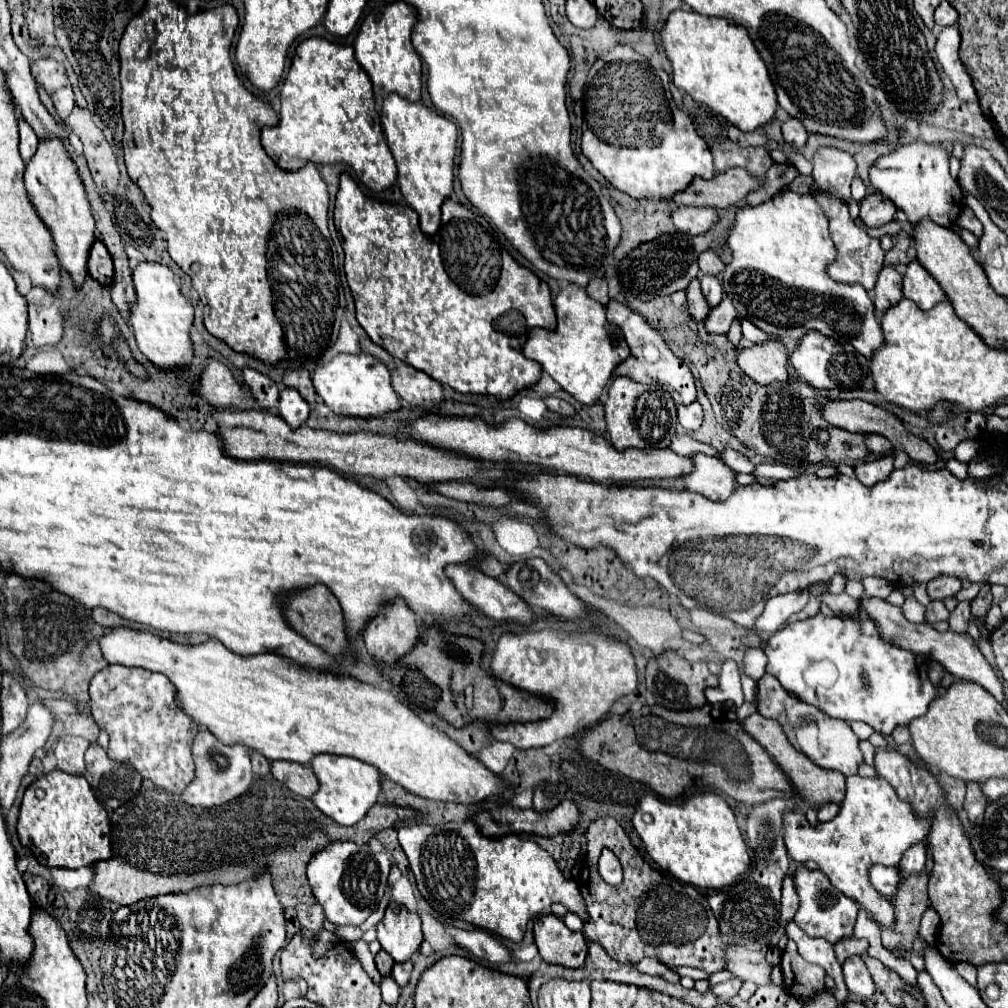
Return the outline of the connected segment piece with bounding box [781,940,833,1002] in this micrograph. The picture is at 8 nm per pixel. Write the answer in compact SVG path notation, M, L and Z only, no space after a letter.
M793 940L787 942L787 948L781 956L781 972L783 972L783 988L787 990L787 994L803 1002L809 1002L825 992L833 994L825 986L825 970L817 964L803 960Z

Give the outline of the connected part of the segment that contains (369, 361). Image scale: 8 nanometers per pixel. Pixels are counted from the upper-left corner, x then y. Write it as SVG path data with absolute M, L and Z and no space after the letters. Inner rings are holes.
M337 354L331 362L319 364L313 370L311 380L323 402L343 416L383 416L387 410L399 408L399 398L391 388L391 374L387 366L371 354Z

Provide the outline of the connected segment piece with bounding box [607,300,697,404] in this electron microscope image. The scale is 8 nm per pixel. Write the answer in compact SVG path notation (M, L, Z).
M609 300L607 304L607 320L611 324L617 324L631 348L631 354L625 362L621 362L615 372L613 372L613 378L617 376L627 376L635 382L641 382L641 384L661 384L665 386L665 390L669 390L669 394L673 396L673 400L677 404L691 404L695 402L695 380L693 380L693 374L687 372L687 366L683 366L675 356L673 352L667 348L667 344L663 342L661 334L657 330L653 330L637 312L629 310L625 304L621 302L615 302L615 300Z

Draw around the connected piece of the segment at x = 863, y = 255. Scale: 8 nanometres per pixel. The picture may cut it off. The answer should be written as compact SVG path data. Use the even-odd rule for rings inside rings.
M823 194L823 196L817 196L817 202L821 204L825 216L829 218L829 232L831 232L831 238L833 238L835 250L837 250L837 258L835 258L835 262L831 262L827 266L827 274L839 284L853 284L855 282L855 284L861 284L867 292L871 292L875 286L877 274L883 268L883 256L885 256L879 240L871 238L863 228L859 228L851 220L847 204L843 200Z

